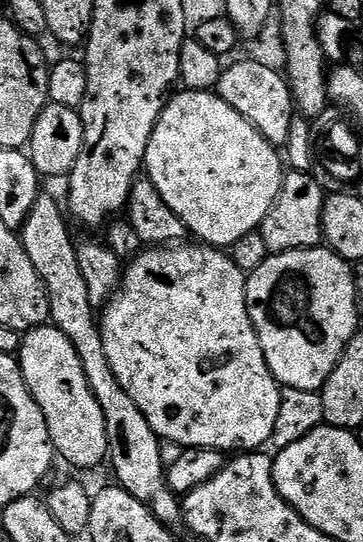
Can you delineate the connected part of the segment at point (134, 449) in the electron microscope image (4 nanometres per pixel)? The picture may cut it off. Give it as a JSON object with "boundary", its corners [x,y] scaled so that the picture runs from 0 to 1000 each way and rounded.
{"boundary":[[[107,360],[85,380],[69,415],[52,423],[58,452],[74,461],[74,476],[85,476],[85,491],[96,491],[124,530],[143,603],[185,616],[185,631],[207,638],[229,690],[240,690],[240,705],[273,742],[273,756],[284,756],[300,817],[295,856],[311,862],[322,876],[320,891],[421,945],[438,965],[457,970],[496,969],[504,959],[504,930],[490,910],[474,908],[455,887],[460,858],[449,839],[449,814],[427,801],[427,793],[416,793],[416,779],[394,771],[394,756],[361,742],[361,727],[328,712],[306,683],[306,668],[295,668],[262,565],[251,550],[240,550],[240,520],[229,520],[229,504],[218,500],[212,450],[190,432],[179,406],[182,393],[171,378],[168,384],[157,378],[152,363]]]}

